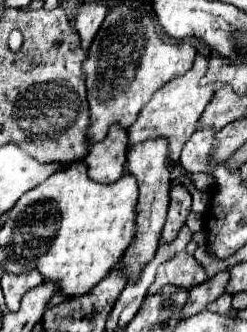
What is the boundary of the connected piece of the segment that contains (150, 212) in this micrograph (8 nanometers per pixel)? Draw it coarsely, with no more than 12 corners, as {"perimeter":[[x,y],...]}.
{"perimeter":[[168,142],[128,150],[140,194],[136,234],[122,256],[126,280],[154,258],[166,222]]}

